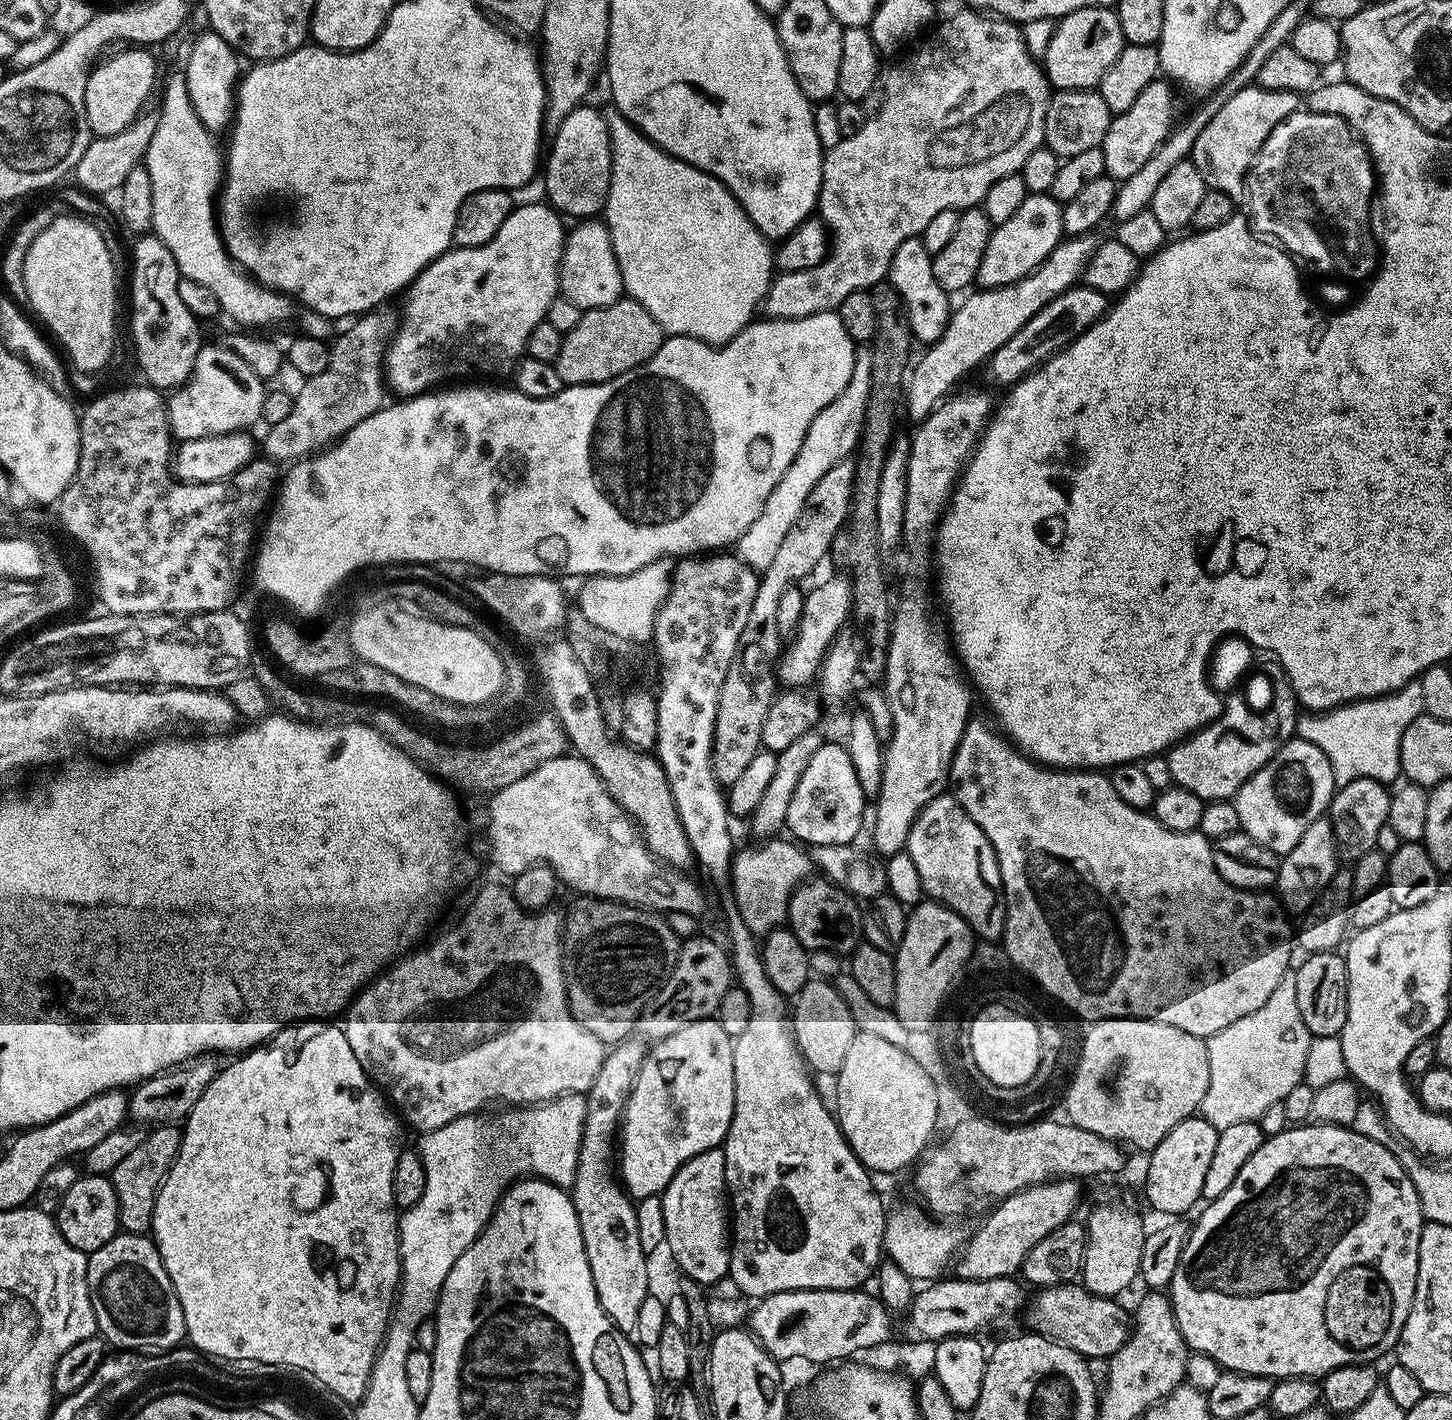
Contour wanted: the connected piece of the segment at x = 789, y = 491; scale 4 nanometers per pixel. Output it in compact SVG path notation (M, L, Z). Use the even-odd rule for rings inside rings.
M860 346L856 350L856 361L854 362L854 374L850 374L850 382L846 382L846 390L830 402L810 422L810 430L802 438L802 446L798 446L798 454L794 454L794 462L782 474L778 486L770 490L770 498L766 498L766 506L762 506L762 514L750 522L750 530L742 534L742 538L734 545L735 555L745 560L748 565L757 570L763 570L770 566L774 554L778 551L778 545L790 526L802 514L806 506L806 498L814 486L818 486L822 474L830 470L830 466L838 466L838 462L849 459L855 453L856 445L860 442L860 431L864 429L864 415L866 414L866 402L870 398L870 358L871 347Z

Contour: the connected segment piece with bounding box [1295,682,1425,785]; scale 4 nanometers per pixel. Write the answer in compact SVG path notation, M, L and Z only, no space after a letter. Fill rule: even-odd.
M1409 682L1389 696L1376 696L1372 700L1355 700L1353 704L1341 704L1330 712L1304 714L1297 719L1295 735L1310 742L1326 754L1337 785L1354 778L1374 778L1386 785L1393 783L1400 771L1400 743L1406 726L1414 718L1425 715L1422 702L1422 686Z

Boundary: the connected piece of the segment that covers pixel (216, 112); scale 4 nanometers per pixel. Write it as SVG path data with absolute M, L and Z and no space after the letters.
M204 30L204 33L192 44L188 52L188 61L182 68L186 78L186 90L190 90L190 102L198 110L198 118L207 126L209 132L220 134L233 123L238 103L238 85L242 79L241 57L235 48L231 48L218 33Z

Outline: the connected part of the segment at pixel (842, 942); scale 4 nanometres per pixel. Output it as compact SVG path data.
M823 878L809 879L793 892L788 903L787 923L809 953L844 952L850 954L862 940L862 908L857 897L842 891Z

